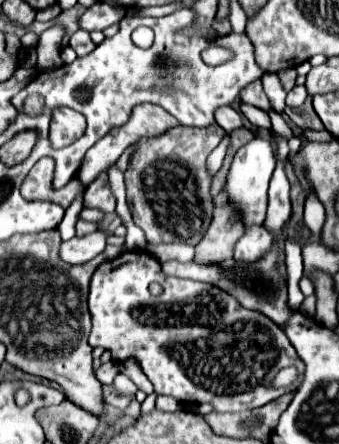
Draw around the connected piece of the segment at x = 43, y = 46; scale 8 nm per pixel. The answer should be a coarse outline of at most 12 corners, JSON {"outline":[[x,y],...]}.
{"outline":[[60,25],[46,29],[38,39],[38,71],[62,65]]}

